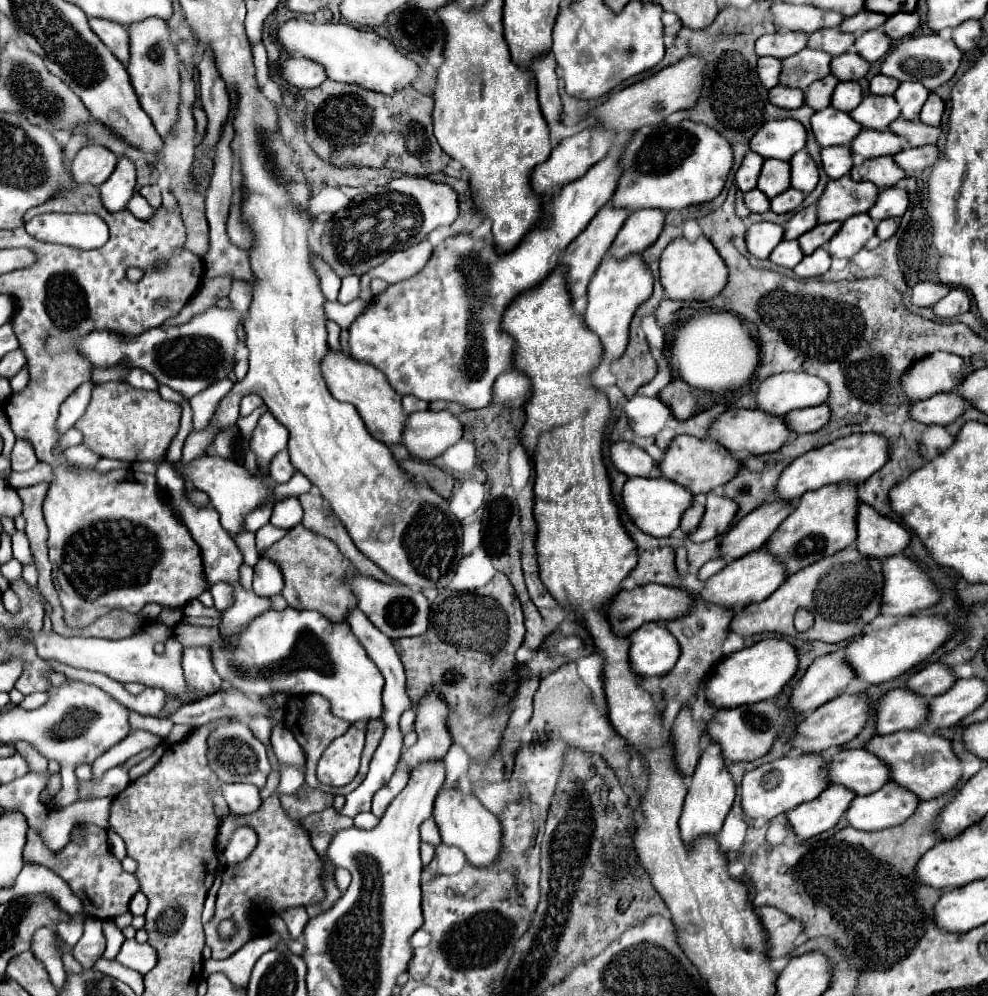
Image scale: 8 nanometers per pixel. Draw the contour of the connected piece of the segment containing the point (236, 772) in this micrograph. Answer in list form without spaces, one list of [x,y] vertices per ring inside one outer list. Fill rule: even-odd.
[[[222,721],[208,735],[208,765],[222,783],[250,783],[258,789],[264,787],[268,773],[272,771],[266,747],[254,737],[250,727],[242,721]]]

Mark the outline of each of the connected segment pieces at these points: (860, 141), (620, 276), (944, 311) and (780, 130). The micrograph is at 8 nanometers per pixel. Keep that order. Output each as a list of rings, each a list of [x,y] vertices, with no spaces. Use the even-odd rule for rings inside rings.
[[[862,129],[860,135],[850,143],[852,153],[862,155],[864,159],[896,155],[898,151],[902,151],[906,147],[908,147],[906,139],[902,139],[900,135],[894,135],[890,129],[886,129],[886,131]]]
[[[634,253],[626,259],[614,259],[604,255],[600,267],[596,269],[588,285],[588,307],[584,313],[586,327],[594,331],[604,347],[606,359],[616,359],[628,345],[628,325],[634,317],[634,311],[652,295],[652,271],[642,263],[642,255]]]
[[[962,287],[950,289],[950,293],[946,297],[942,297],[932,309],[934,309],[936,317],[948,319],[948,317],[960,315],[960,313],[966,313],[970,309],[970,297]]]
[[[794,119],[768,121],[750,141],[750,149],[764,159],[782,159],[790,161],[794,153],[804,149],[806,129]]]

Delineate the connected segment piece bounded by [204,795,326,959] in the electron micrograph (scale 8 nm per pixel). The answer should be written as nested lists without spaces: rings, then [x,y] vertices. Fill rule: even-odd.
[[[276,795],[262,801],[260,809],[250,815],[234,815],[242,825],[248,825],[258,835],[258,845],[242,863],[230,865],[222,873],[222,885],[216,897],[216,911],[210,923],[204,925],[206,945],[212,949],[212,959],[228,959],[246,941],[268,933],[268,919],[280,915],[292,907],[308,907],[324,901],[324,867],[320,857],[310,845],[310,835],[300,821],[288,817]],[[252,911],[252,915],[250,915]],[[262,911],[262,923],[260,923]],[[222,919],[234,919],[238,933],[230,941],[220,941],[216,935],[216,925]]]

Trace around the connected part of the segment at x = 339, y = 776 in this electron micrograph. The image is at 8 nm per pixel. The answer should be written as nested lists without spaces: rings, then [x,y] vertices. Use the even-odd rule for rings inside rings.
[[[368,721],[352,723],[342,737],[330,743],[330,747],[322,753],[318,761],[317,778],[320,782],[341,787],[349,784],[356,777],[360,767],[360,755],[364,749],[366,725]]]

